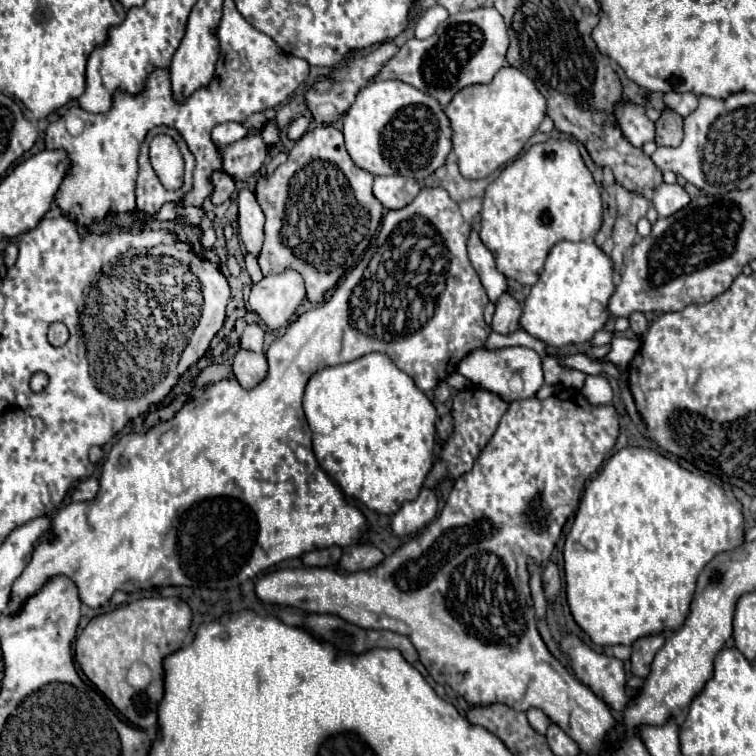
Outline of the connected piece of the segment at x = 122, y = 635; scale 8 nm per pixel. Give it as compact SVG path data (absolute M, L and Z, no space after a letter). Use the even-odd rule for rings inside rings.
M149 597L131 601L115 611L97 615L89 621L75 640L75 661L81 665L89 681L137 727L149 729L157 725L157 701L163 697L163 657L177 651L191 625L191 609L177 597ZM143 661L153 671L153 681L145 691L133 689L125 675L131 663Z

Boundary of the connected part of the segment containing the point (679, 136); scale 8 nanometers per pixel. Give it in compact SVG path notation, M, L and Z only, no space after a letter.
M665 109L655 125L657 125L655 137L657 145L677 147L683 141L683 119L677 113L673 113L673 109Z

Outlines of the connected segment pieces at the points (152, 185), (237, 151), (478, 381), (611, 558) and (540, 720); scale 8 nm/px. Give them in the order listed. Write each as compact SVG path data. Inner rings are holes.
M159 125L159 127L153 127L145 141L141 143L140 153L138 157L138 176L136 181L136 208L144 210L149 214L157 213L165 203L181 201L189 189L193 187L193 169L195 169L195 157L193 153L187 149L183 137L179 135L177 129L173 127L167 127L167 125ZM159 133L165 133L165 135L171 135L181 153L183 153L183 159L185 159L185 181L183 181L183 187L179 191L165 191L165 188L161 185L158 177L156 176L151 163L149 163L149 141L159 135Z
M243 137L241 141L219 147L223 155L223 171L235 179L249 179L265 163L265 143L261 137Z
M505 347L499 351L475 349L473 353L461 359L461 363L457 365L457 373L471 379L477 387L483 387L485 391L495 393L497 397L501 397L507 403L529 399L543 385L541 357L533 349L525 349L525 347Z
M623 447L587 485L575 523L565 539L567 603L577 625L595 645L633 645L645 635L679 629L693 601L697 577L721 551L743 545L743 507L731 489L687 471L653 449Z
M529 709L529 711L527 711L527 721L529 721L529 725L531 725L537 733L545 735L545 731L547 731L547 727L549 727L549 717L547 717L541 709Z

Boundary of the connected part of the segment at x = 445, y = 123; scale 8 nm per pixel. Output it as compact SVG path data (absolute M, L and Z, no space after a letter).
M397 79L373 81L357 93L355 103L343 117L343 135L351 159L361 169L367 169L373 175L403 175L403 177L417 179L419 183L425 181L429 175L433 175L439 167L443 167L447 155L453 149L449 119L443 107L437 103L437 99Z

